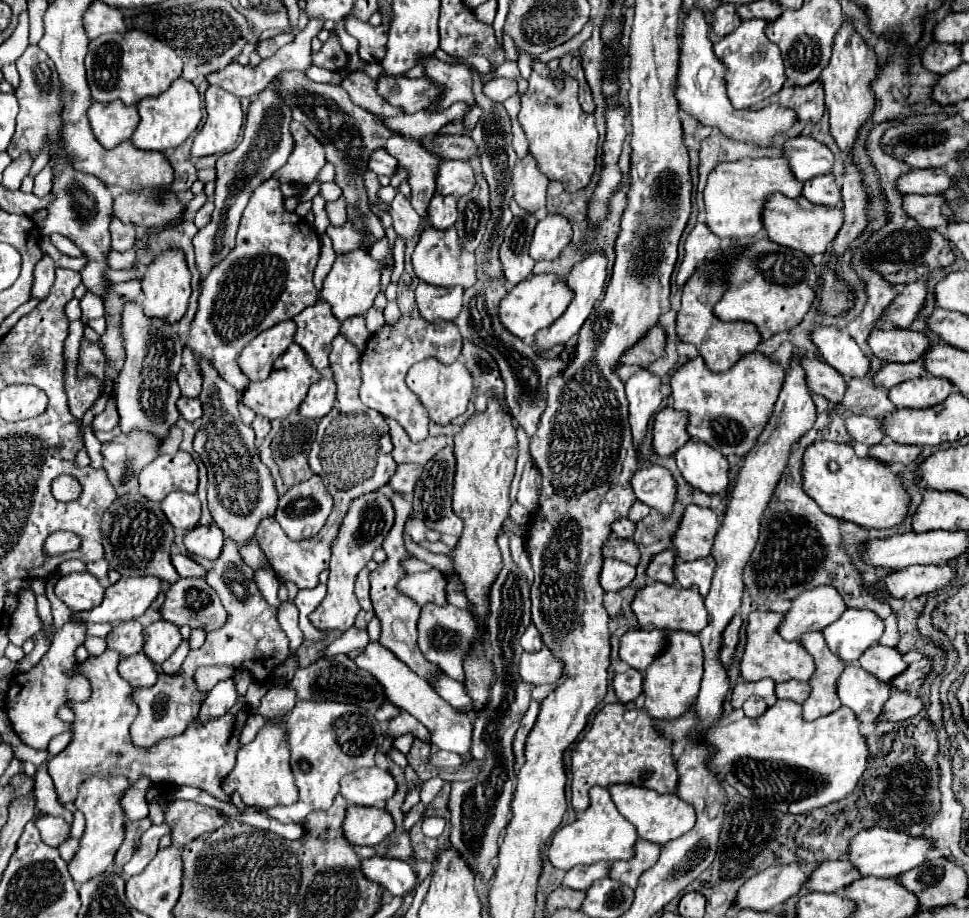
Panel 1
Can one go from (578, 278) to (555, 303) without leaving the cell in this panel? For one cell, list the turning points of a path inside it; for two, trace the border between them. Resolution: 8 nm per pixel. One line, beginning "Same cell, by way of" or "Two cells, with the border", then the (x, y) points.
Two cells, with the border (532, 343), (534, 336), (540, 330), (546, 329), (559, 319), (567, 310), (569, 303), (571, 303), (573, 291), (567, 287), (565, 280)

